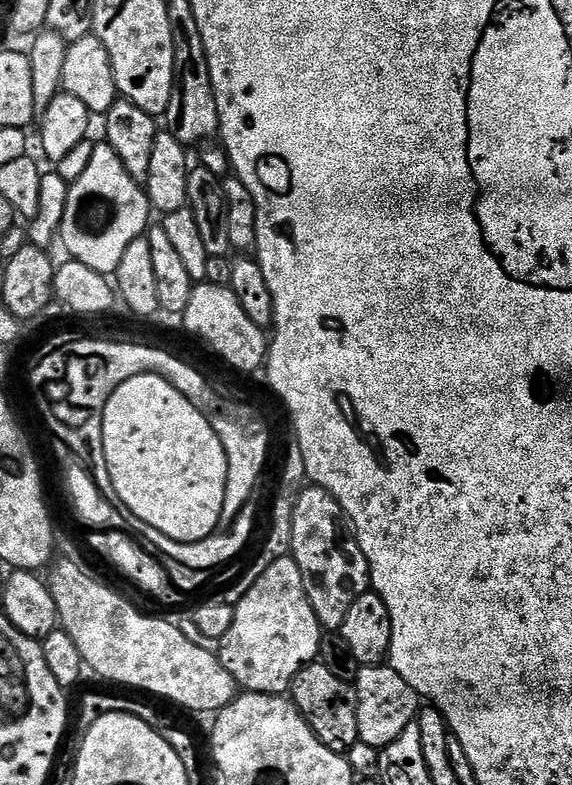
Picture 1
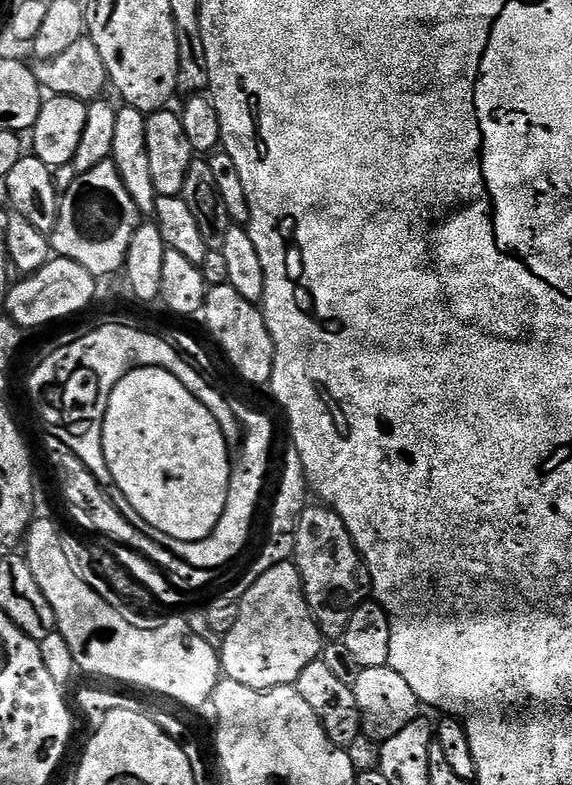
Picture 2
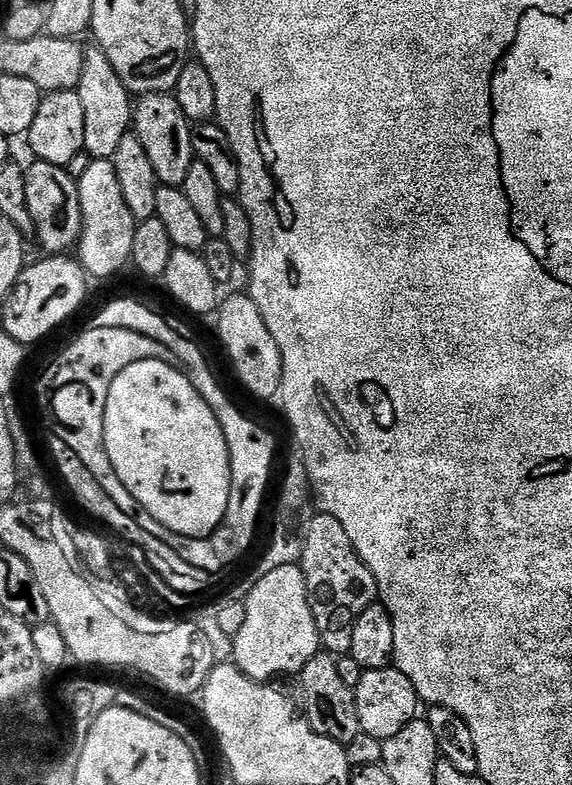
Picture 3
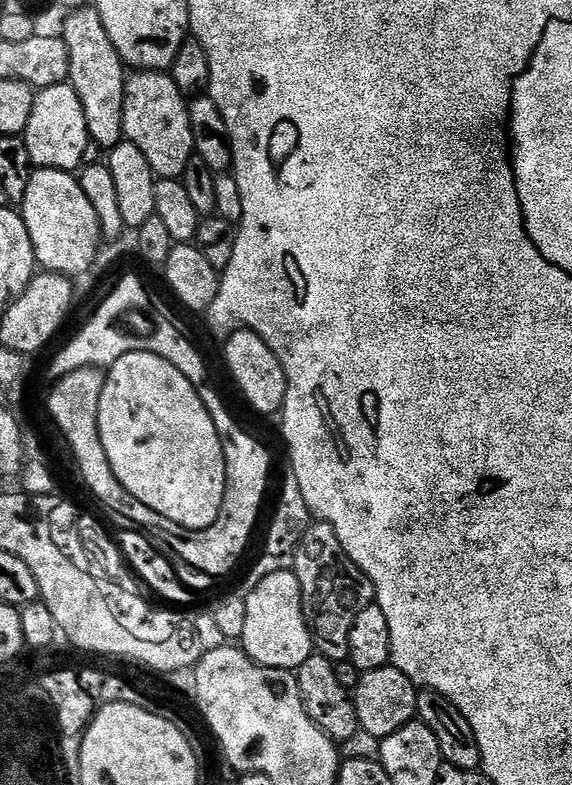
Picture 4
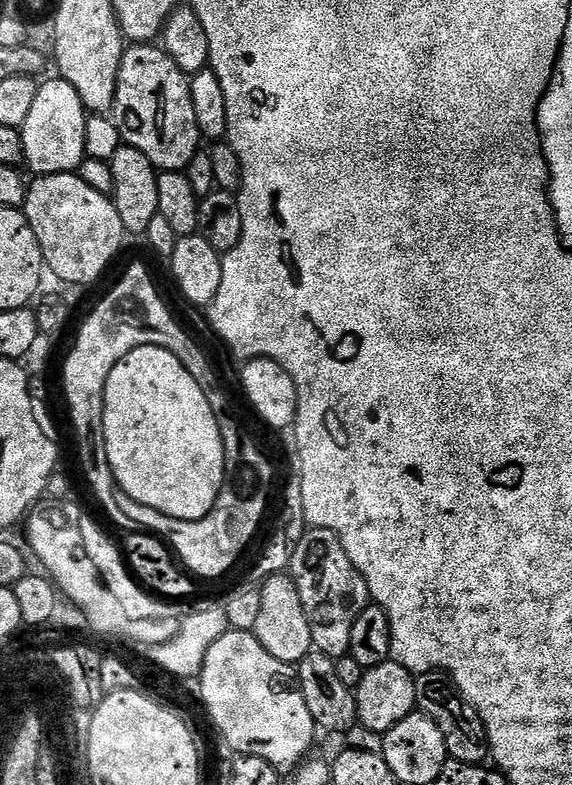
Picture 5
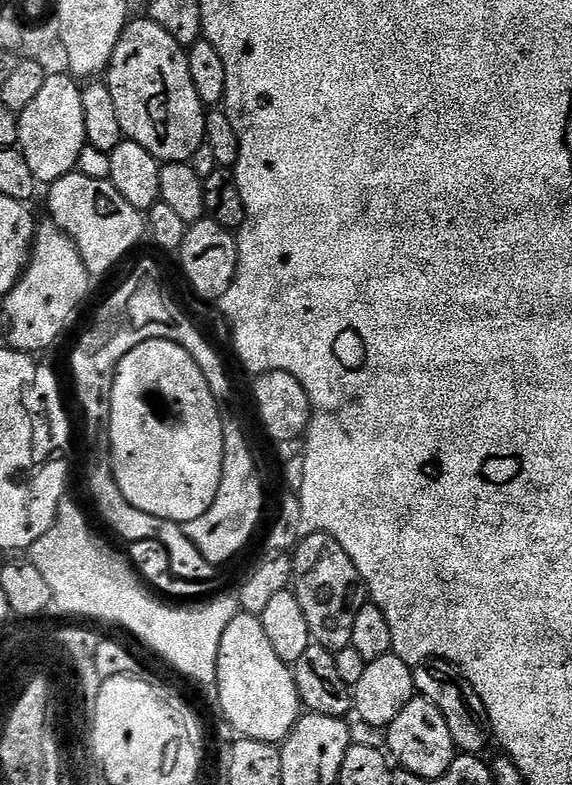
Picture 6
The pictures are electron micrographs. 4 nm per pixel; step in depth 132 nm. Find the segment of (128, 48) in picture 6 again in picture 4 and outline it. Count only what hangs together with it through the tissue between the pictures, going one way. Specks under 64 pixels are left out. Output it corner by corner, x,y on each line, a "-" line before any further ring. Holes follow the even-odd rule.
136,70
125,79
124,139
146,154
146,162
150,162
159,179
183,177
186,166
192,161
196,143
190,126
186,93
178,90
171,74

